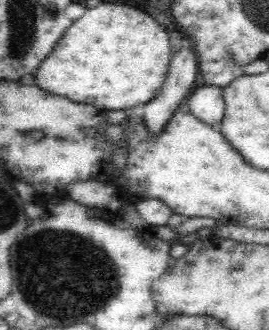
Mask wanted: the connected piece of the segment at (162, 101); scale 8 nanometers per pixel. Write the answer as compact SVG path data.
M189 43L185 49L179 49L179 53L173 55L168 71L159 95L144 105L142 118L150 135L161 133L171 115L185 107L185 100L196 88L195 77L199 64L196 52Z

